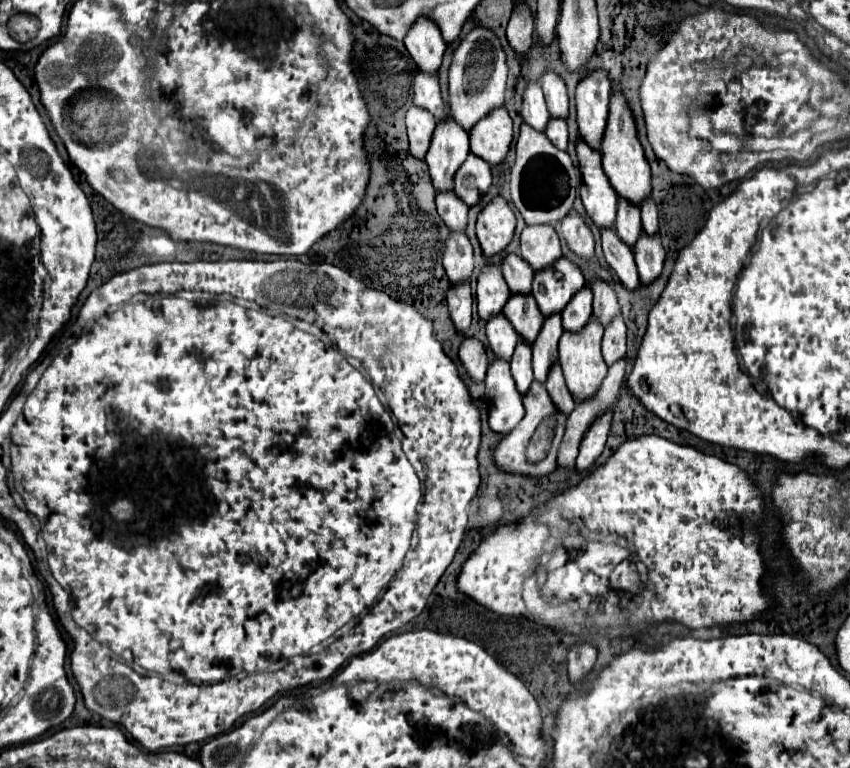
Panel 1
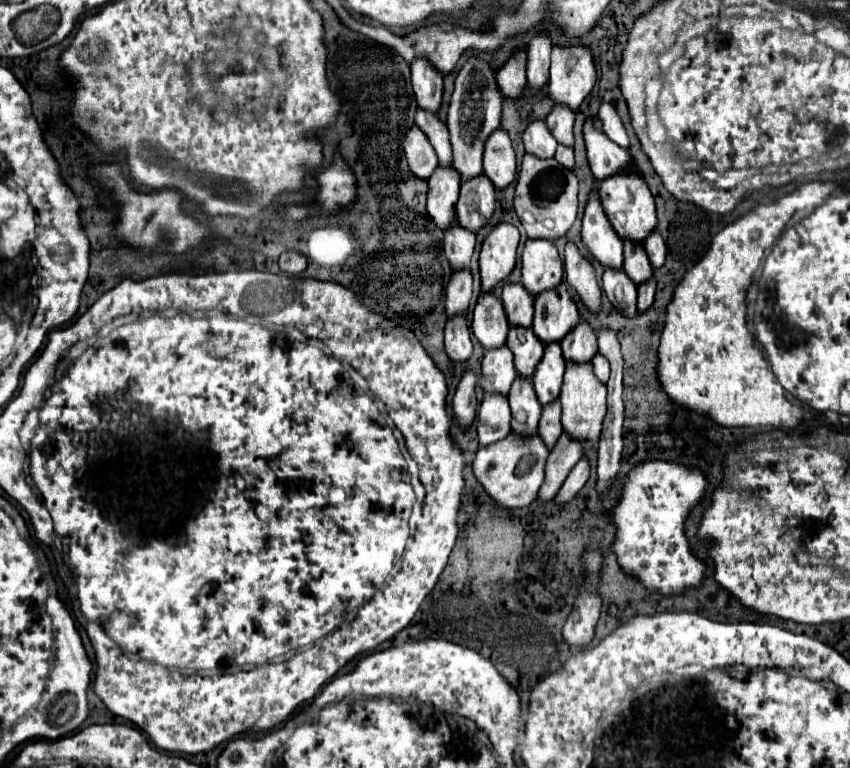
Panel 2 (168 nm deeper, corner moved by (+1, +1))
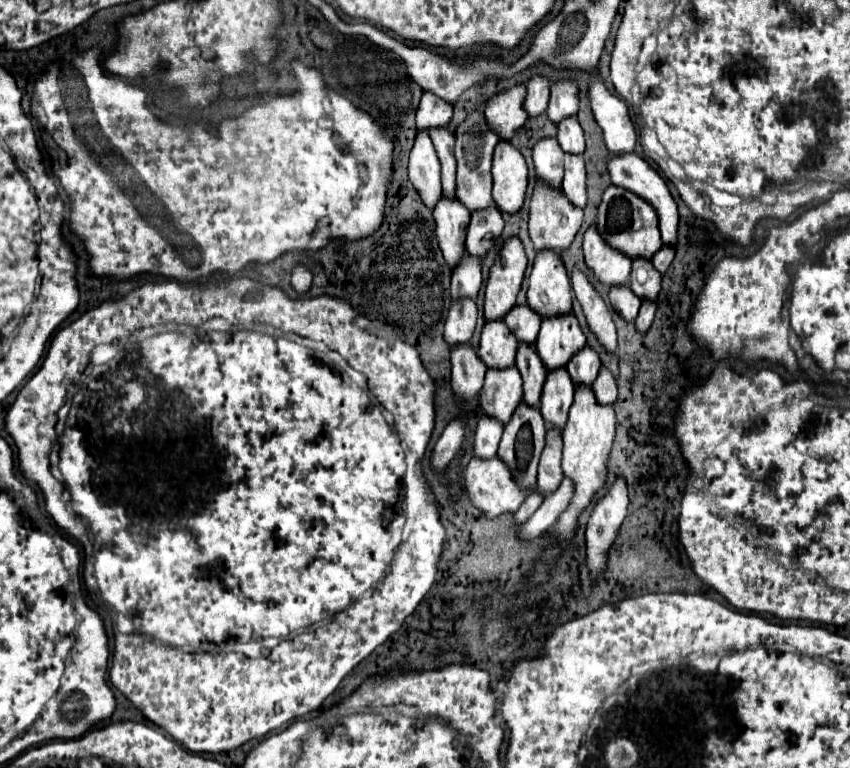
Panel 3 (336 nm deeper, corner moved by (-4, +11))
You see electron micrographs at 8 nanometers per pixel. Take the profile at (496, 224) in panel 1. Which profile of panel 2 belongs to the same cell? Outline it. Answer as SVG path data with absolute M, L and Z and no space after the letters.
M497 224L485 238L479 256L481 294L493 292L513 272L517 246L519 230L511 224Z

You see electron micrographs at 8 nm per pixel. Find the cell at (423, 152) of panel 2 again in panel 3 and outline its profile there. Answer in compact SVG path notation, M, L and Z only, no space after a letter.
M416 132L416 140L410 152L410 164L408 164L408 176L414 188L420 192L424 204L428 208L434 208L434 204L442 196L442 184L440 184L440 160L436 156L434 144L426 132Z

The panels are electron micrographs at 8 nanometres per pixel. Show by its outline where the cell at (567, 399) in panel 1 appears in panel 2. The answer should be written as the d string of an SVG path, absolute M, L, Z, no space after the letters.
M559 400L553 402L553 406L545 406L543 414L541 414L541 422L539 422L539 436L543 440L543 444L553 450L553 446L557 444L559 436L561 436L561 404Z

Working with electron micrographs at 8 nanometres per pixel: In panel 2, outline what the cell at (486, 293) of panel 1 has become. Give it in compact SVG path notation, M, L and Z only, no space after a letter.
M495 294L479 296L473 310L471 330L485 350L501 348L507 342L509 324L505 322L505 310L501 310L501 300Z

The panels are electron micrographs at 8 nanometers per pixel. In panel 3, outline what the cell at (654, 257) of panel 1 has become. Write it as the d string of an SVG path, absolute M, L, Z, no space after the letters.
M642 300L642 308L640 308L640 314L636 318L636 330L646 332L654 320L654 314L656 314L656 302Z

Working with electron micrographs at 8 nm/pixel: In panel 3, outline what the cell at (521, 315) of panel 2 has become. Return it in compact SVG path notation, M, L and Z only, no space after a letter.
M528 304L514 306L514 312L510 312L510 316L506 316L504 322L508 324L508 328L514 332L514 336L520 342L526 342L526 344L536 342L536 336L540 330L540 320L538 320L538 316L534 316L534 312L530 312Z

